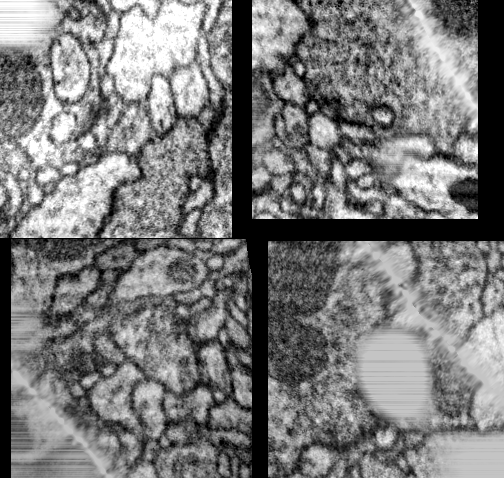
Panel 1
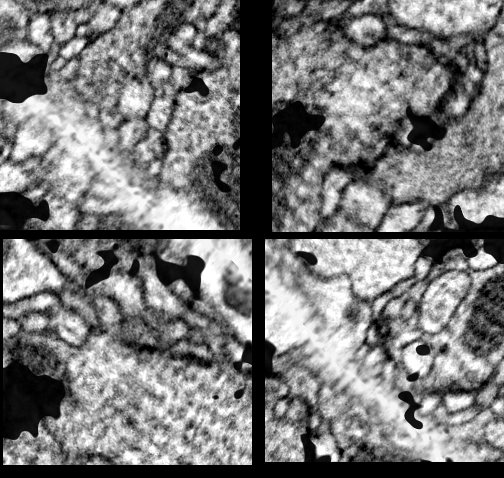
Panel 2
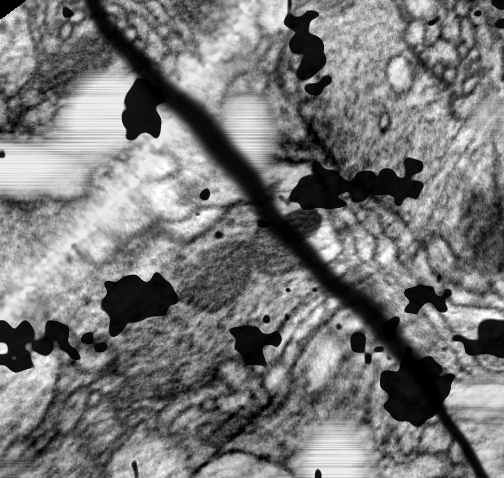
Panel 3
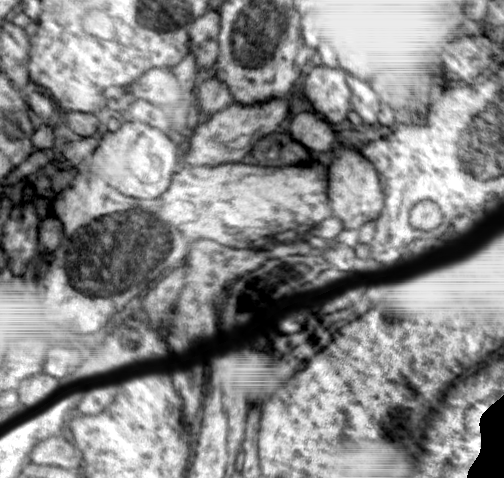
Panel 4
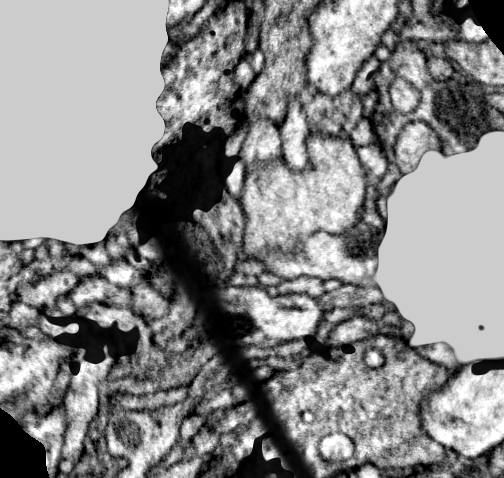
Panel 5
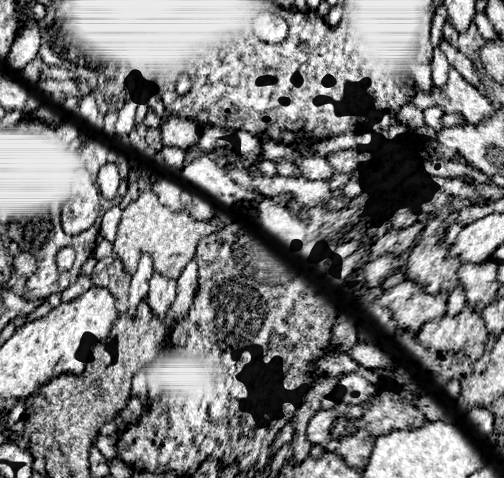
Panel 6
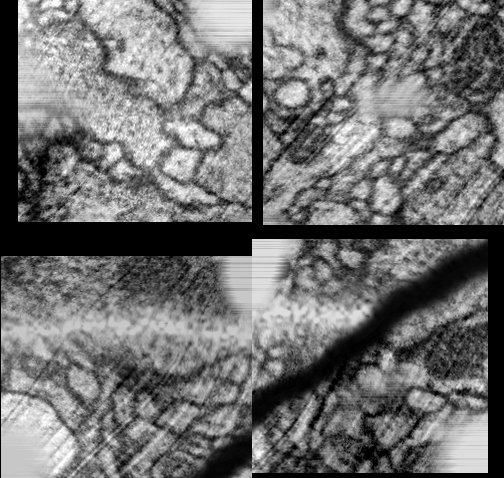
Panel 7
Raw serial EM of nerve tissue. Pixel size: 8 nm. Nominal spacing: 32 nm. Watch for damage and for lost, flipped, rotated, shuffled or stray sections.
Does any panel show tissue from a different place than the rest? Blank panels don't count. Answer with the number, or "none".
4

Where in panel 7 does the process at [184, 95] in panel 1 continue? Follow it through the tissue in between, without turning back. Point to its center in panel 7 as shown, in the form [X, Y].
[184, 167]

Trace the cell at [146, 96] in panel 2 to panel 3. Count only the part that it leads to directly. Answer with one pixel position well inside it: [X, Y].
[317, 364]

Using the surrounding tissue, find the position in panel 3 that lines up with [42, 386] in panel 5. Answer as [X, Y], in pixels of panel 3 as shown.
[486, 431]

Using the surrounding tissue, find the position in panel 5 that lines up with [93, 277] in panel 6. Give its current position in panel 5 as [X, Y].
[356, 95]

